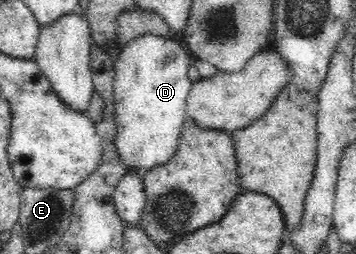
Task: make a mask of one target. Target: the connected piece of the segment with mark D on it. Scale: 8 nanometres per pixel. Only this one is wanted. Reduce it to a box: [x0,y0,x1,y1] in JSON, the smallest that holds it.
[113,33,193,172]

